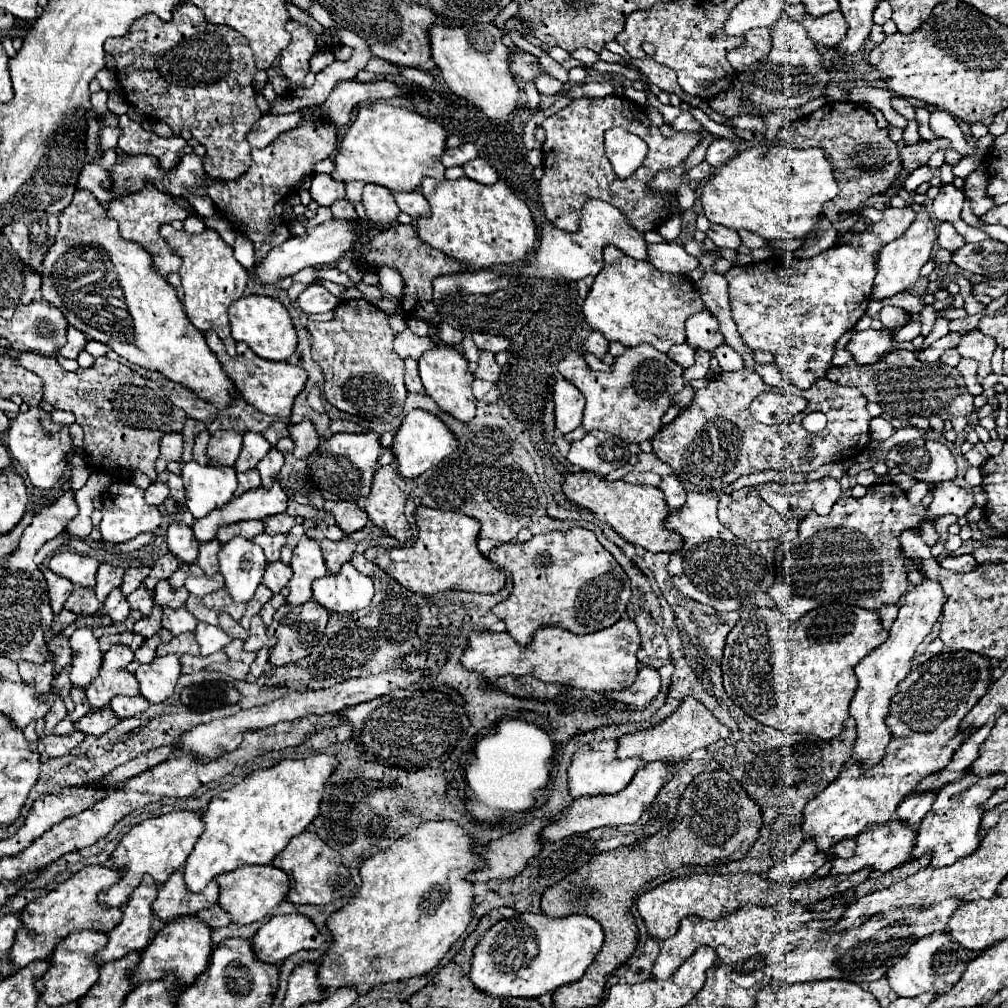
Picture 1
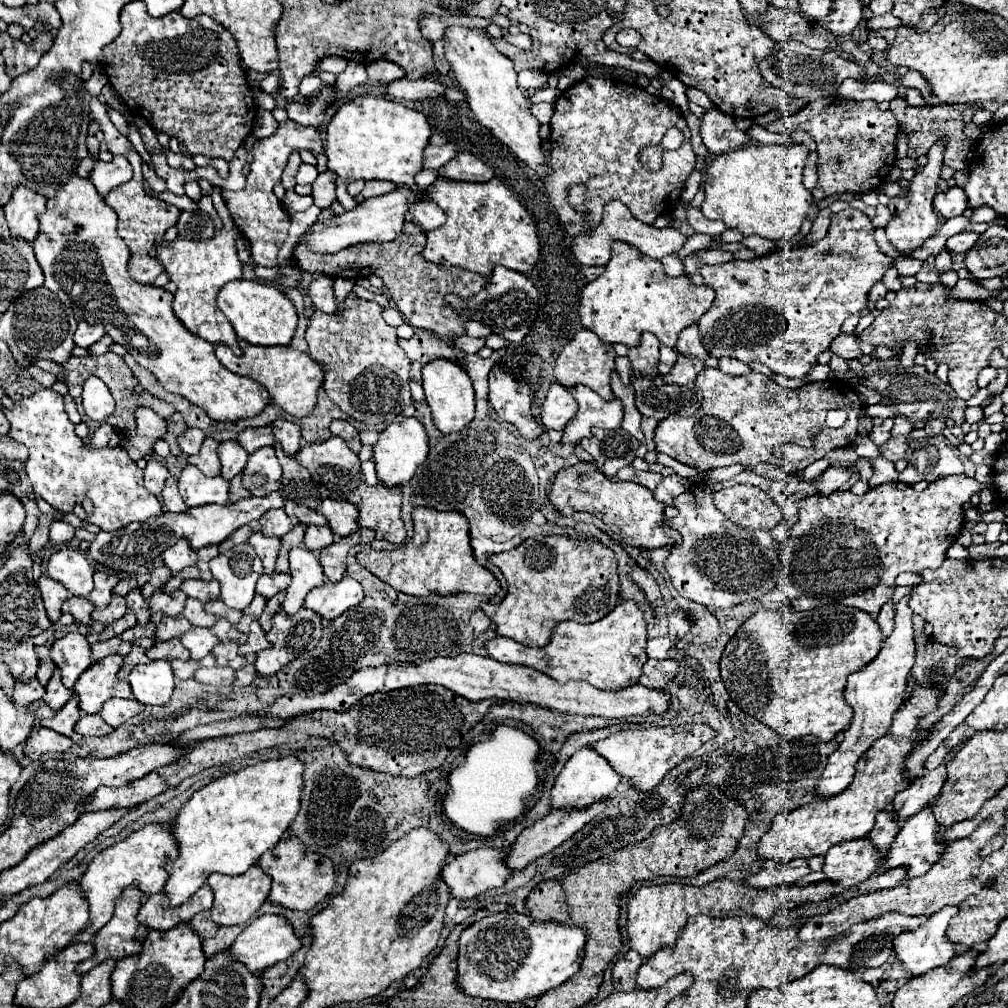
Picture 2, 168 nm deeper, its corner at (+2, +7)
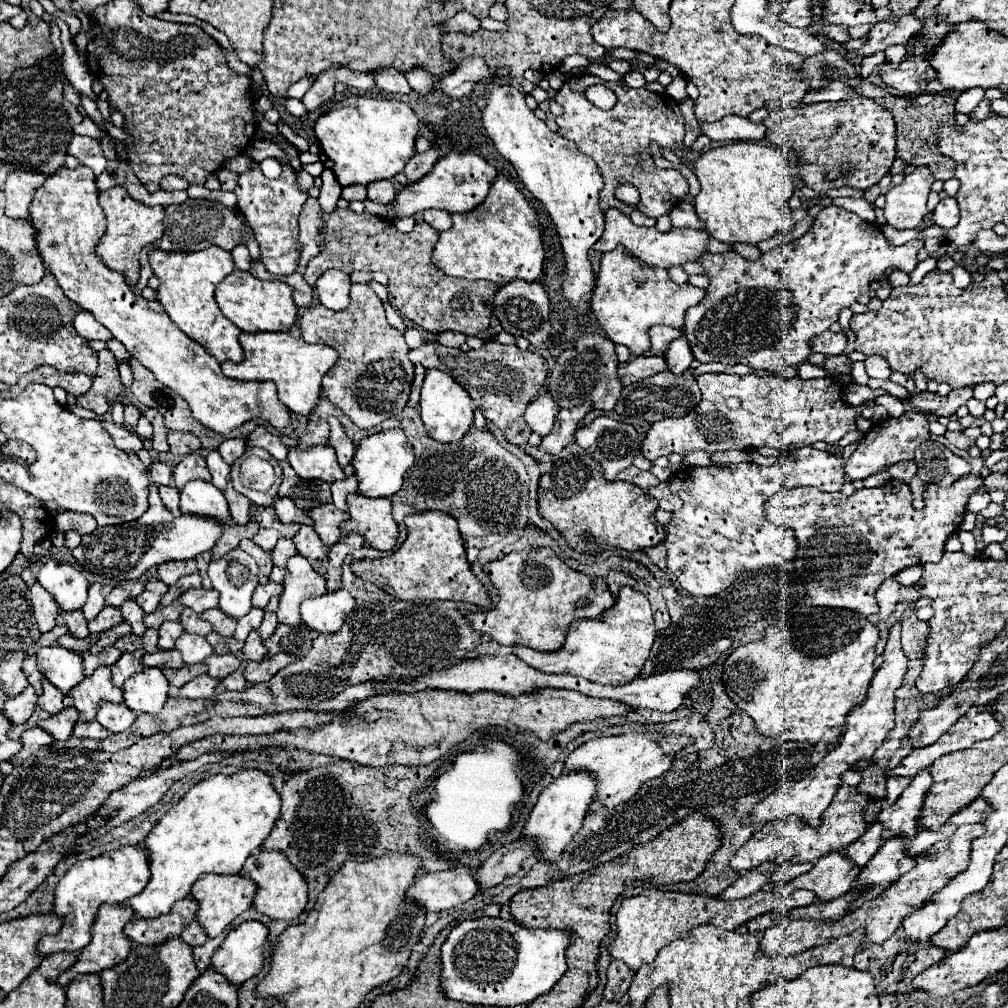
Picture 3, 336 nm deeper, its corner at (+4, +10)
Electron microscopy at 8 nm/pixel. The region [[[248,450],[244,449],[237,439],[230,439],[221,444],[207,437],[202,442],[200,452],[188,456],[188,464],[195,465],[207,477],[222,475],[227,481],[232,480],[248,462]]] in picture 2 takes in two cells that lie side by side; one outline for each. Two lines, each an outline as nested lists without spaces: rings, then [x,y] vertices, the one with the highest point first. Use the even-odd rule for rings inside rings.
[[[207,437],[202,442],[200,452],[188,456],[188,464],[195,465],[207,477],[217,477],[221,474],[221,462],[219,457],[220,443],[212,437]]]
[[[236,438],[222,442],[219,448],[222,477],[230,481],[241,474],[247,465],[248,456],[248,450],[244,449]]]

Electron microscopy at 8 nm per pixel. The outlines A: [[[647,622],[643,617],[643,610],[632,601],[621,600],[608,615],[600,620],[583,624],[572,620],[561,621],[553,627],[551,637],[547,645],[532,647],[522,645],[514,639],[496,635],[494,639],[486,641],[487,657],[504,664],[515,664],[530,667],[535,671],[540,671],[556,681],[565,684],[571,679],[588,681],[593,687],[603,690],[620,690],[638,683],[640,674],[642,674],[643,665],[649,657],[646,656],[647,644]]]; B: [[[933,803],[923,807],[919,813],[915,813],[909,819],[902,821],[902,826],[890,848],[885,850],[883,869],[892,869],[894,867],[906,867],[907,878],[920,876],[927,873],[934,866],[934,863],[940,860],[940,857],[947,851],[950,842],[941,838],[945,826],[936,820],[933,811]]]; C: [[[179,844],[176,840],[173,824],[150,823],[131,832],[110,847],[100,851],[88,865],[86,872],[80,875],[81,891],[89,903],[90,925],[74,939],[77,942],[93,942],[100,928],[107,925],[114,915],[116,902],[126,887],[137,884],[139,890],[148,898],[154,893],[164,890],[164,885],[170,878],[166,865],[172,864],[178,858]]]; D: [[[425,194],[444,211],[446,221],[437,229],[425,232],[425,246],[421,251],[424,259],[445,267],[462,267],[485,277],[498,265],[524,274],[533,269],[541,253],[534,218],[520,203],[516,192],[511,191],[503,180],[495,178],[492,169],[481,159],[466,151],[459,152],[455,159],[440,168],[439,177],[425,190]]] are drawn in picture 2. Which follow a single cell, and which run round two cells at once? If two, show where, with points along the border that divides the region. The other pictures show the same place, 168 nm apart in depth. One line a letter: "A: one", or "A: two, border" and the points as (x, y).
A: one
B: one
C: one
D: two, border (439, 177), (476, 182), (494, 178)

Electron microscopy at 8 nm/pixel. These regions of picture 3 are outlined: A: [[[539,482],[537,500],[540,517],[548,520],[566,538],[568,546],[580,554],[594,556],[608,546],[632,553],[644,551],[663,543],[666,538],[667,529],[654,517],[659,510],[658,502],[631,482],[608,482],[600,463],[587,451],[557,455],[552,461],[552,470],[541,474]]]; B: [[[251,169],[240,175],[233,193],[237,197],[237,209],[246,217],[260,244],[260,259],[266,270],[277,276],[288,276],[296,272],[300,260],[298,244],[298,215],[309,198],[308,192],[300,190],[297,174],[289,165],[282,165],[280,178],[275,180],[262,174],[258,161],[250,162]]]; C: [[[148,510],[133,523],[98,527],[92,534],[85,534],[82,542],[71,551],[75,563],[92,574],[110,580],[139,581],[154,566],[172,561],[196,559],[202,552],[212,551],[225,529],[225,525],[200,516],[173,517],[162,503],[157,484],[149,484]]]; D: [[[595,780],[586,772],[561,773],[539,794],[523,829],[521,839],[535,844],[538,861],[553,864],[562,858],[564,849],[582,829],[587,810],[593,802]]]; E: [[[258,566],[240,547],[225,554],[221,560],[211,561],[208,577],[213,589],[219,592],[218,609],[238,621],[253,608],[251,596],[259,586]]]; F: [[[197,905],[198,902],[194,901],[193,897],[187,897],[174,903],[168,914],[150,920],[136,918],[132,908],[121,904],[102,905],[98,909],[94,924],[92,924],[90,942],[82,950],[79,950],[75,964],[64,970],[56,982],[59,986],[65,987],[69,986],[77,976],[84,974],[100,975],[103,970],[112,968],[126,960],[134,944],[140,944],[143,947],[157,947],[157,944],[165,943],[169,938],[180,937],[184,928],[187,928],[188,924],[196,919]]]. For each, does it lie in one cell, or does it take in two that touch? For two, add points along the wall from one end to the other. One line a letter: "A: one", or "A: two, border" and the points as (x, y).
A: one
B: one
C: one
D: one
E: one
F: two, border (134, 917), (123, 927), (123, 933), (133, 944)

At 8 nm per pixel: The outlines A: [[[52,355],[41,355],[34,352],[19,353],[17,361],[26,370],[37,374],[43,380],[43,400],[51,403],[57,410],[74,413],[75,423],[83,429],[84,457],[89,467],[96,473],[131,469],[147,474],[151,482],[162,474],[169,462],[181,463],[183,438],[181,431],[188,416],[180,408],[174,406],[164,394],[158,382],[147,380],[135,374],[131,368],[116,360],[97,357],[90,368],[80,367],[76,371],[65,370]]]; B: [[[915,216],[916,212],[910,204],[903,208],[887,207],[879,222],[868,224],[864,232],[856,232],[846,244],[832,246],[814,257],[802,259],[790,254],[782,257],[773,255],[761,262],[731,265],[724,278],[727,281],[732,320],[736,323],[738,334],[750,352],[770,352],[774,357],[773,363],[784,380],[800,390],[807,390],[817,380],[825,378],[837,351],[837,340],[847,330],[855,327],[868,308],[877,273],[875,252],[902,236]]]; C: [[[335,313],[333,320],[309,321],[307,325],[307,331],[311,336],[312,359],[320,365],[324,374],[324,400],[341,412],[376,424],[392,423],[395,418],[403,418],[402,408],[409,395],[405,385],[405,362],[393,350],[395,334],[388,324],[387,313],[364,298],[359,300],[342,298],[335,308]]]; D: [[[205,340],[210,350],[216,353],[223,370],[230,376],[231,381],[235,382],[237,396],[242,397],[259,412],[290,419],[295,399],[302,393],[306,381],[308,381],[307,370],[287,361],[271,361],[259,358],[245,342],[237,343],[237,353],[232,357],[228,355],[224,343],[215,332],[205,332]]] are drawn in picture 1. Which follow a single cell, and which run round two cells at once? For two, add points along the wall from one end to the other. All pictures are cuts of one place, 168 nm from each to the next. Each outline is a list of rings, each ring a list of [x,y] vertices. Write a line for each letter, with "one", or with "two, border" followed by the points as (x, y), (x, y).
A: two, border (180, 433), (167, 432), (160, 439), (158, 445), (159, 453), (154, 462), (157, 474)
B: one
C: one
D: one

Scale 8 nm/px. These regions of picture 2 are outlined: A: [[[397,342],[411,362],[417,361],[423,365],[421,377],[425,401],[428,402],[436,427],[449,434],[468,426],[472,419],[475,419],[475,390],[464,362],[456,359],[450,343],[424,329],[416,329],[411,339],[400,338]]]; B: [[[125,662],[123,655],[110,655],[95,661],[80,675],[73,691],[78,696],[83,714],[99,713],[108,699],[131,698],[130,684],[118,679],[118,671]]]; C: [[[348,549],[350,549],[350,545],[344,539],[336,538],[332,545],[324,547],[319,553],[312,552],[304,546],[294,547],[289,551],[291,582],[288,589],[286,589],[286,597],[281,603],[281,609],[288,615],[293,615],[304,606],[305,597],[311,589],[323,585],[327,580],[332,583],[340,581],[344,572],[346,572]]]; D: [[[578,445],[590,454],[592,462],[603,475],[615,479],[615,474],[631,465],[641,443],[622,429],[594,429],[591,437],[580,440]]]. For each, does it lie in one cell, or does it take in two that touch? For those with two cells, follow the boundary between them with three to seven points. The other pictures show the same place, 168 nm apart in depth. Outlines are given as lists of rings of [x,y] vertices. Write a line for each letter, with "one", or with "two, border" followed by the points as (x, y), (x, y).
A: two, border (456, 360), (435, 358), (423, 366)
B: one
C: two, border (317, 553), (323, 575), (327, 579)
D: one

